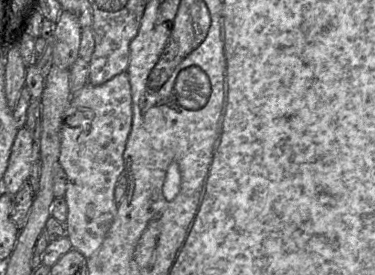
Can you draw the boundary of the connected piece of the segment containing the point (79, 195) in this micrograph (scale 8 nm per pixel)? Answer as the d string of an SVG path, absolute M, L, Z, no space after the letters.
M126 71L114 76L112 79L108 80L104 84L94 86L91 85L90 83L87 83L77 92L71 93L69 107L65 111L65 119L62 123L61 131L60 131L61 141L60 141L60 155L58 161L59 161L59 165L62 167L62 169L67 175L66 192L64 195L64 199L67 203L67 219L66 222L64 223L65 230L66 230L66 237L69 239L72 249L80 252L86 259L89 259L101 247L103 240L105 239L106 234L117 213L118 204L115 202L114 199L114 190L119 176L124 171L123 153L125 150L128 135L131 130L131 124L132 124L131 87L130 87L129 77Z

